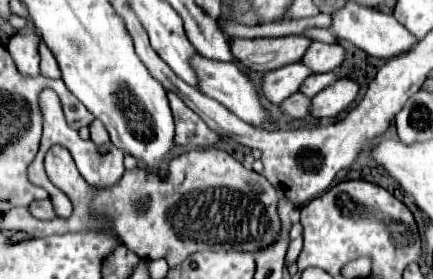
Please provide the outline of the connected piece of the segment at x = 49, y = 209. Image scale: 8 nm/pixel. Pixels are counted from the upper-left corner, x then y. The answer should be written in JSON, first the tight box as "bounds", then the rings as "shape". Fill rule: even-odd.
{"bounds":[30,198,56,220],"shape":[[[50,198],[32,202],[30,212],[32,212],[36,218],[40,218],[40,220],[52,220],[52,218],[56,218],[56,212],[54,212],[54,206],[52,206]]]}

